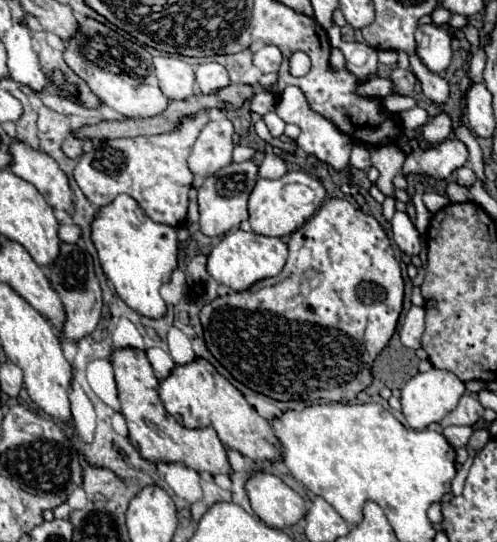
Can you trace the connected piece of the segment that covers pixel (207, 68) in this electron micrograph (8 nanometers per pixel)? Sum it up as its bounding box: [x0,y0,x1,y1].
[196,63,230,93]

